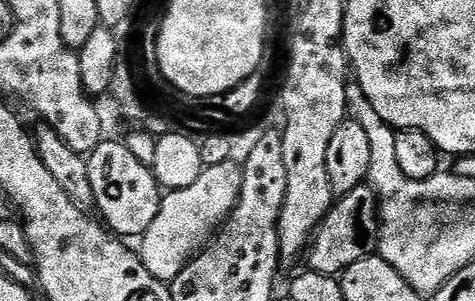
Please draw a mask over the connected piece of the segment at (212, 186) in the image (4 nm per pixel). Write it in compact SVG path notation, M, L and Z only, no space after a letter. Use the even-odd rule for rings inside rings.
M230 159L208 165L202 170L199 179L195 179L195 183L189 187L170 190L162 198L159 213L139 241L141 262L151 275L160 281L171 283L228 220L242 187L241 165L235 162L236 160Z

